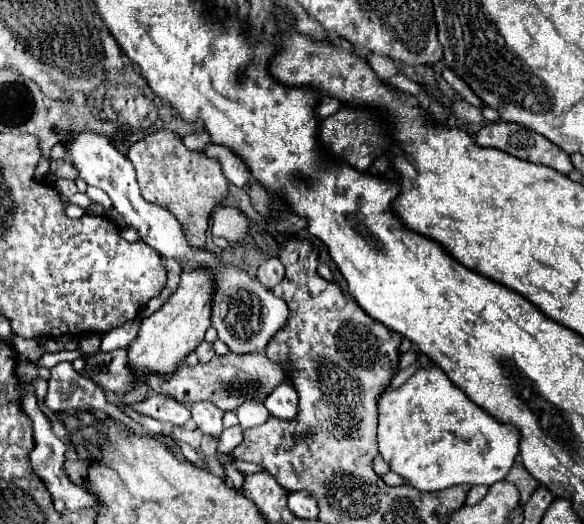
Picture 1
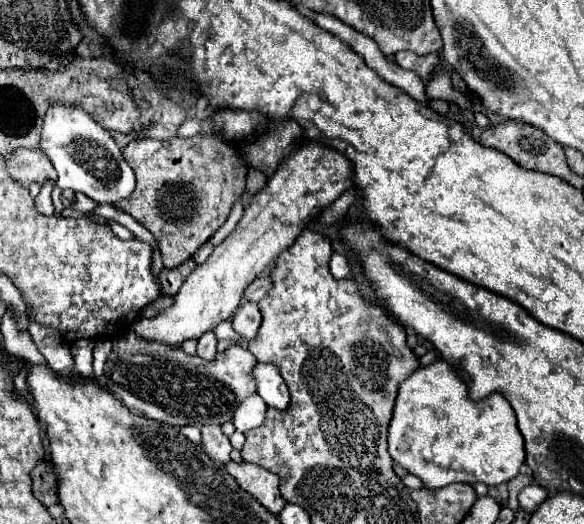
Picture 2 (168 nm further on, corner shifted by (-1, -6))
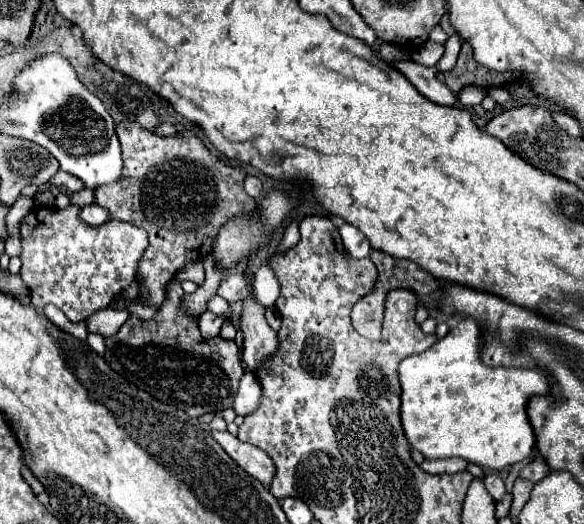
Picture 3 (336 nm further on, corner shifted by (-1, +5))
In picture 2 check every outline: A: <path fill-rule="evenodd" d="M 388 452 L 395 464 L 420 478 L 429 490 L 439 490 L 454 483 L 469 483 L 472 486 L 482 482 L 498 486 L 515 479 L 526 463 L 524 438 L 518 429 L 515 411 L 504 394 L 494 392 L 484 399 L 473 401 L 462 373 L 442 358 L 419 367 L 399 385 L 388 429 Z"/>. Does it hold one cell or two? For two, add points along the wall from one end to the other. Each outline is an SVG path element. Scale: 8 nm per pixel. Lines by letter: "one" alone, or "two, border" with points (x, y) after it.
A: one

